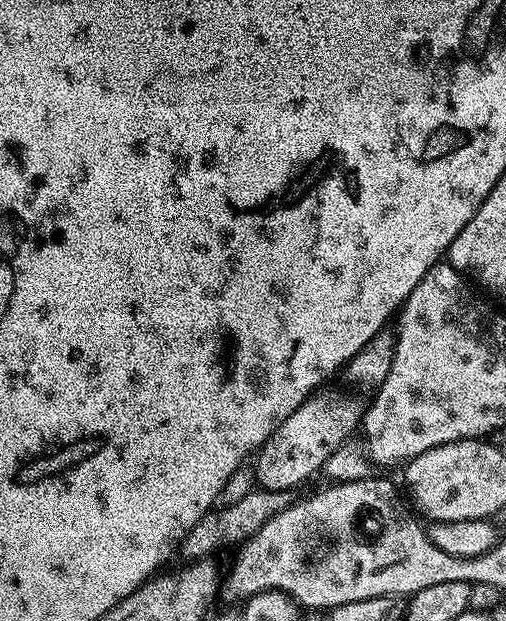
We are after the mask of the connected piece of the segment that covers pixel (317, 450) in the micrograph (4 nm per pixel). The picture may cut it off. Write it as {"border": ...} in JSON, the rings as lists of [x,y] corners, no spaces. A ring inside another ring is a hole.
{"border":[[[316,391],[313,399],[309,398],[301,406],[297,406],[297,410],[293,410],[293,414],[289,414],[289,418],[285,418],[285,422],[281,422],[281,426],[277,426],[277,430],[263,443],[263,447],[257,453],[259,464],[257,463],[254,469],[255,479],[260,489],[268,492],[288,492],[294,489],[294,484],[309,479],[315,471],[318,473],[329,458],[329,454],[333,454],[333,450],[337,450],[337,446],[341,446],[346,440],[352,439],[354,432],[351,431],[354,428],[356,431],[362,425],[364,401],[359,401],[351,392],[327,391]]]}

